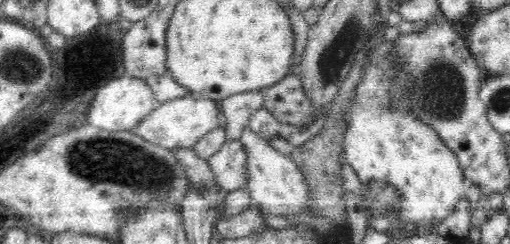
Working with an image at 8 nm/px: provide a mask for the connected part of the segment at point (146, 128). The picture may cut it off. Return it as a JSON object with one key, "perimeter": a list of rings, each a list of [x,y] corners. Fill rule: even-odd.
{"perimeter":[[[189,94],[183,98],[175,98],[175,100],[160,104],[137,126],[133,126],[131,131],[163,148],[179,149],[185,147],[191,149],[205,134],[213,132],[215,128],[222,125],[219,122],[219,112],[221,110],[218,101],[206,97],[196,98],[193,94]]]}

